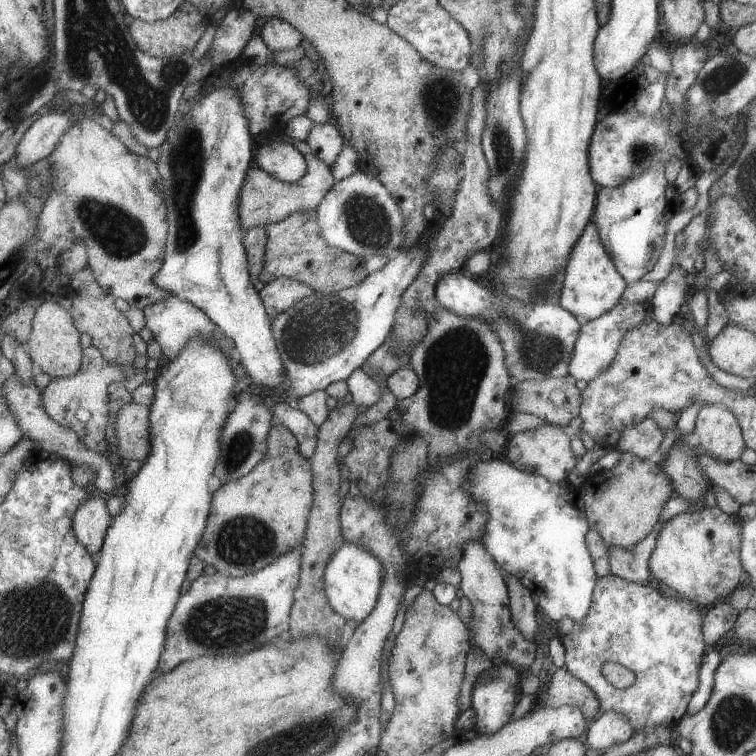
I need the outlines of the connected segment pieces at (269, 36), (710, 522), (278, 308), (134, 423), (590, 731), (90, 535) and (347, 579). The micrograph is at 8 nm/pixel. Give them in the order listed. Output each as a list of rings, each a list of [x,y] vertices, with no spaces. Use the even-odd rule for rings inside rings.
[[[277,18],[268,19],[262,25],[258,36],[261,36],[261,40],[271,50],[271,53],[294,49],[303,39],[291,24]]]
[[[718,507],[701,512],[675,514],[669,522],[663,522],[657,532],[655,548],[651,550],[651,578],[662,582],[679,597],[689,600],[699,608],[727,598],[737,586],[741,576],[739,562],[739,521],[735,515],[727,515]]]
[[[286,277],[275,278],[257,291],[261,296],[268,321],[271,318],[275,319],[277,314],[283,313],[283,310],[294,306],[295,302],[316,293],[315,288]]]
[[[135,402],[125,404],[117,414],[116,434],[118,458],[122,462],[129,460],[144,461],[150,453],[149,408]]]
[[[607,710],[587,728],[585,738],[589,750],[603,752],[611,746],[623,744],[634,732],[633,725],[623,714]]]
[[[91,493],[77,510],[71,527],[75,538],[86,548],[87,554],[98,554],[102,549],[103,538],[110,528],[113,516],[106,509],[106,498],[99,493]]]
[[[343,541],[341,546],[331,554],[325,567],[325,592],[336,614],[345,620],[363,621],[374,610],[378,601],[379,588],[383,584],[383,564],[379,558],[355,546],[353,542]]]

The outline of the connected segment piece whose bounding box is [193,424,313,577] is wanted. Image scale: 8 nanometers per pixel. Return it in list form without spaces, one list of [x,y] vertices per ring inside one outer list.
[[[277,424],[266,439],[266,454],[243,478],[213,489],[206,529],[194,555],[227,577],[241,577],[267,567],[305,538],[313,505],[313,475],[310,460],[299,452],[298,440]]]

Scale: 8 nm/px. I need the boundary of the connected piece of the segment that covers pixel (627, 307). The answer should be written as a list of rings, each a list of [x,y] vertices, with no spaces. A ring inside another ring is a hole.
[[[649,302],[618,304],[594,320],[583,321],[578,338],[574,343],[574,350],[571,350],[571,357],[567,362],[567,375],[575,381],[585,380],[586,383],[599,377],[599,374],[611,365],[611,360],[615,357],[615,350],[618,349],[619,340],[623,334],[649,318],[648,305]]]

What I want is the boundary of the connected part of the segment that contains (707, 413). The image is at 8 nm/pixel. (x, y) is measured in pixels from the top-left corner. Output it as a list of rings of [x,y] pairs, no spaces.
[[[719,404],[701,406],[695,420],[693,437],[707,456],[721,462],[734,462],[742,457],[745,444],[742,430],[729,410]]]

